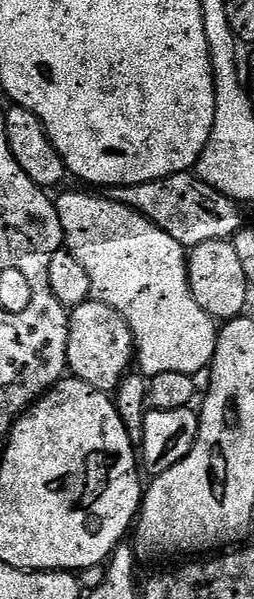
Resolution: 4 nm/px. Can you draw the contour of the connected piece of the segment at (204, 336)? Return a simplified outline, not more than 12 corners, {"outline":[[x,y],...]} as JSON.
{"outline":[[111,197],[55,203],[139,373],[196,376],[218,322],[186,247]]}

